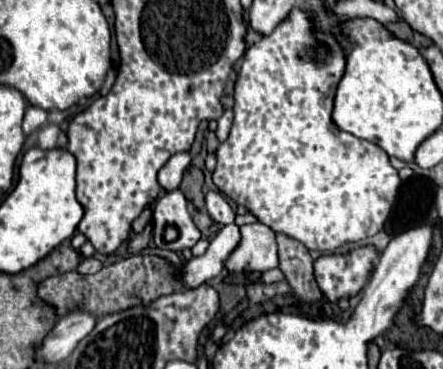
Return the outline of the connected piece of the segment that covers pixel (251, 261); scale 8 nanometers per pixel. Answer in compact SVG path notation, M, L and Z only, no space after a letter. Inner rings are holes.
M261 224L241 226L241 242L227 258L225 268L229 272L267 272L279 266L275 232Z

